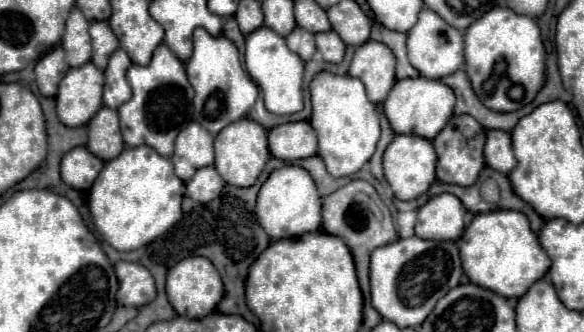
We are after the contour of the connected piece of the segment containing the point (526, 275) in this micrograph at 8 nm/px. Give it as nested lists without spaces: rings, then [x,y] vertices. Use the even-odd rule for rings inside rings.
[[[499,209],[475,215],[471,225],[457,239],[457,247],[461,251],[463,271],[471,283],[487,287],[489,291],[509,299],[519,299],[527,287],[543,279],[551,267],[551,261],[539,245],[537,235],[531,231],[527,217],[519,211]]]

